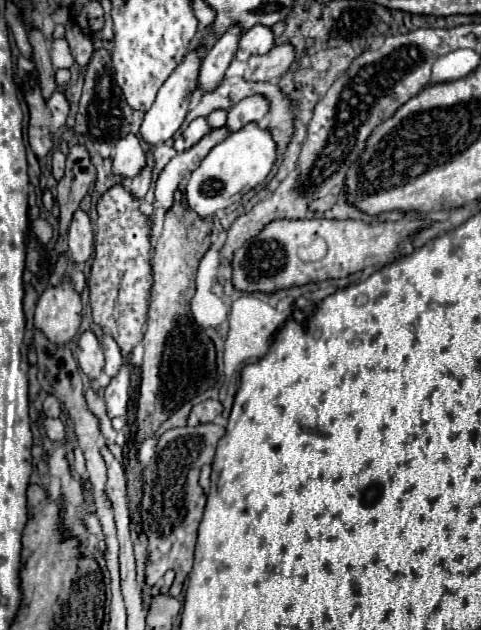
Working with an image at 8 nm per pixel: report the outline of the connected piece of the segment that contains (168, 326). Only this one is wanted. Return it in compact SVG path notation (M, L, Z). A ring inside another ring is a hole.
M175 191L175 203L165 215L165 225L161 237L155 241L153 249L153 289L151 289L151 305L149 305L149 319L147 319L147 331L145 331L145 357L141 365L141 395L139 395L139 411L137 411L137 445L149 437L155 435L159 425L169 419L179 407L193 401L197 395L205 393L209 387L217 383L217 369L215 369L215 347L211 339L195 325L189 303L195 295L195 273L201 257L209 249L211 241L211 223L197 217L193 211L187 211L181 203L181 191Z

